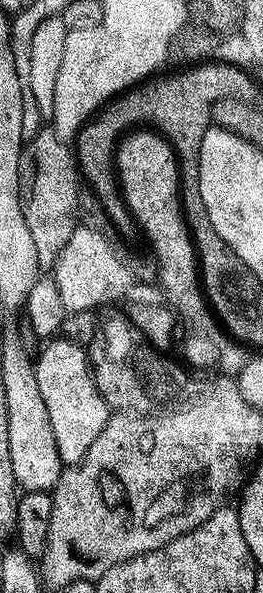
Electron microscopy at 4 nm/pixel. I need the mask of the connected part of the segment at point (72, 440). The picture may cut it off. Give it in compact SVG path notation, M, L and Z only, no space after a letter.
M61 336L51 339L35 359L38 388L50 412L50 425L54 428L54 444L58 444L58 456L64 466L77 466L90 452L90 444L98 440L98 432L106 428L110 407L98 392L92 379L90 354L83 346Z

